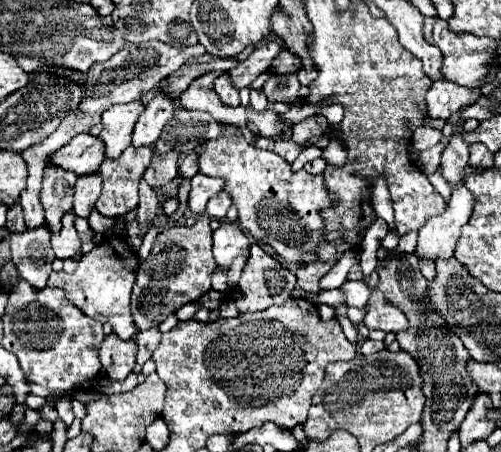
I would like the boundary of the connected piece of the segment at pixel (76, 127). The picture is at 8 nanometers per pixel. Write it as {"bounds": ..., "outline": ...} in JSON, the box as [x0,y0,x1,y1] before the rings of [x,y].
{"bounds":[19,42,207,228],"outline":[[[127,42],[125,48],[117,52],[117,56],[111,56],[107,62],[93,64],[87,70],[85,80],[83,80],[85,86],[87,86],[87,90],[85,90],[85,98],[79,104],[79,108],[73,110],[73,112],[69,112],[69,116],[65,116],[65,120],[61,122],[61,126],[49,138],[45,138],[43,142],[39,142],[39,144],[35,144],[31,148],[25,148],[21,152],[23,160],[27,162],[27,170],[29,170],[27,186],[21,192],[21,196],[19,196],[19,202],[21,202],[23,212],[25,212],[25,224],[27,224],[27,228],[37,228],[37,226],[45,224],[45,212],[43,212],[43,206],[41,206],[41,200],[39,200],[41,174],[43,174],[43,168],[47,166],[49,158],[61,146],[65,146],[73,136],[77,136],[81,132],[89,132],[91,126],[101,120],[101,114],[103,114],[105,108],[109,108],[113,104],[127,104],[131,100],[139,100],[143,92],[151,90],[165,76],[169,76],[171,72],[179,70],[181,64],[185,64],[187,60],[197,58],[197,56],[201,56],[201,54],[207,52],[203,44],[193,44],[193,46],[183,48],[183,50],[177,50],[177,48],[173,48],[171,44],[165,44],[165,42],[147,42],[147,44],[157,44],[157,46],[147,46],[145,48],[145,46],[135,46],[135,44]]]}

